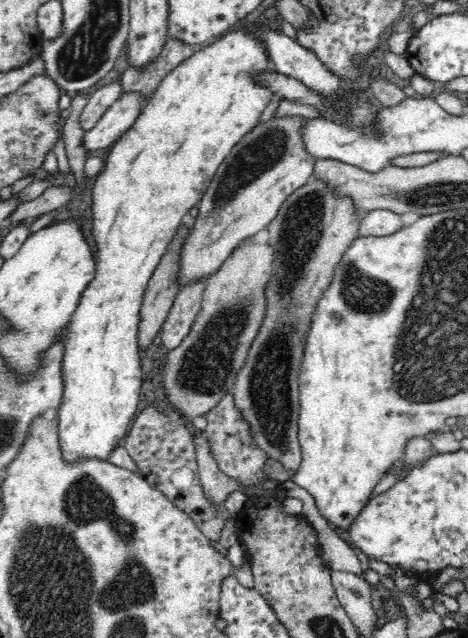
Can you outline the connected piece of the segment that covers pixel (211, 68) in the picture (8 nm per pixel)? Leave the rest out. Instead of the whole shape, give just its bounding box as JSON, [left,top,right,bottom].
[58,28,273,461]

